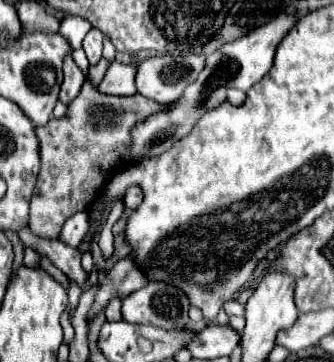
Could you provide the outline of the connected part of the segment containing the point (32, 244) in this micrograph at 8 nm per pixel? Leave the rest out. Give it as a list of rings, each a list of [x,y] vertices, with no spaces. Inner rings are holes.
[[[25,226],[19,232],[19,238],[27,248],[33,248],[39,256],[47,256],[53,262],[53,266],[57,266],[63,274],[67,274],[79,286],[85,284],[87,276],[85,276],[85,272],[81,268],[81,252],[79,252],[79,248],[71,248],[69,244],[59,242],[59,240],[39,238],[37,234],[31,232],[29,226]]]

